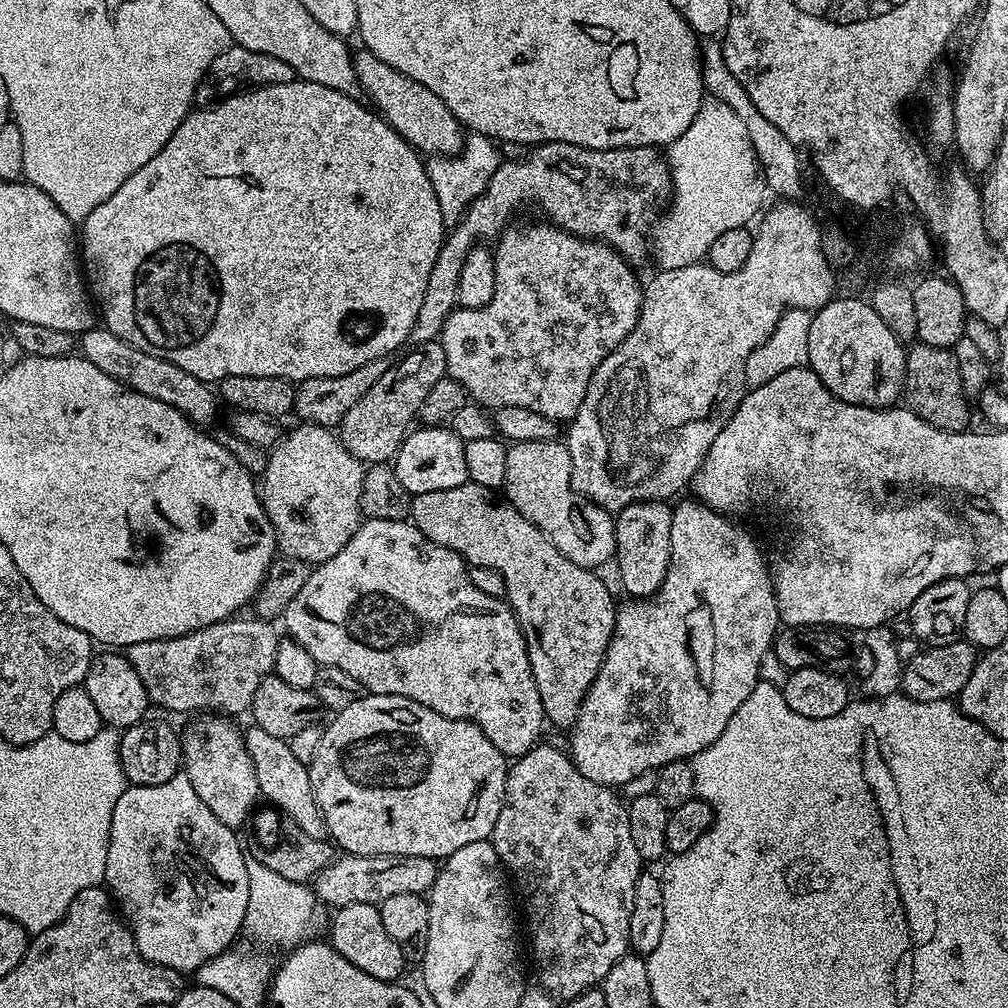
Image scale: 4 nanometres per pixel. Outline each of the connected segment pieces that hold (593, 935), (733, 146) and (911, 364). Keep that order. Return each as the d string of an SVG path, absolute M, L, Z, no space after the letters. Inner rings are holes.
M537 743L525 756L511 761L504 805L490 839L518 893L519 903L524 903L539 987L565 1001L603 985L614 962L629 955L630 910L634 910L634 886L638 886L642 861L630 834L625 801L620 801L609 785L590 782L572 764L567 751L559 752L544 743Z
M713 96L704 100L685 134L668 146L666 159L672 178L670 208L657 220L656 237L653 235L650 240L651 259L656 259L656 266L661 271L701 263L715 238L723 231L743 228L750 222L748 220L754 220L761 213L764 196L768 192L761 163L751 145L749 130L730 106Z
M916 342L907 349L904 361L908 367L904 372L904 390L902 393L902 400L906 407L938 430L946 430L947 432L965 431L969 427L968 400L964 397L964 377L966 376L958 364L958 358L955 356L953 349L926 346Z

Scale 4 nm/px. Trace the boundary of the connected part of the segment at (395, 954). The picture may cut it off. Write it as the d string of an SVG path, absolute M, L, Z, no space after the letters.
M354 902L354 906L335 909L331 913L326 936L332 948L338 950L346 962L358 966L358 970L362 970L362 974L370 974L370 978L390 984L399 981L405 974L406 961L402 949L398 947L398 942L394 942L394 938L390 938L386 926L382 926L382 914L377 905Z

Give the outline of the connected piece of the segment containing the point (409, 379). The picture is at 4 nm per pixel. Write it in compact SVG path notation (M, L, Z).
M439 339L427 340L422 348L412 350L416 352L409 356L401 355L401 360L389 366L386 374L382 374L382 378L378 378L378 382L346 410L346 418L342 418L338 426L338 435L354 458L369 465L388 464L395 457L401 440L413 427L412 419L415 421L419 417L422 402L426 402L426 394L430 394L430 386L446 375L446 350L442 350Z

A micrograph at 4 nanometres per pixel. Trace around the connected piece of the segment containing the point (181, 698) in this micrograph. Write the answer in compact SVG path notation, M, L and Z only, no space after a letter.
M259 618L240 619L220 620L216 624L174 638L131 644L126 655L130 666L138 670L138 678L142 678L142 686L146 686L149 701L155 707L157 704L168 712L194 712L198 708L204 708L200 710L215 710L220 714L247 713L252 707L254 690L258 690L258 686L266 677L273 675L281 637L276 636L275 623Z

